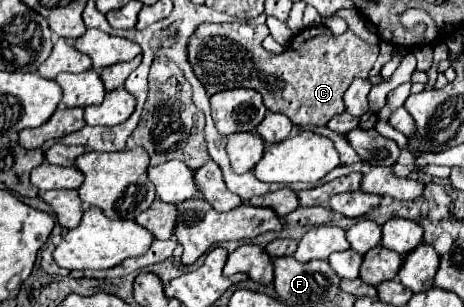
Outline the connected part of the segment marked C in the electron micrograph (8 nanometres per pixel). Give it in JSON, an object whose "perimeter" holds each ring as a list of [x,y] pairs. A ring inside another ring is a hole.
{"perimeter":[[[204,23],[190,39],[188,61],[208,95],[234,87],[256,89],[268,111],[286,115],[298,127],[326,125],[334,115],[345,111],[344,93],[348,85],[355,78],[368,80],[379,55],[379,44],[362,41],[350,29],[334,35],[324,25],[306,27],[282,55],[268,53],[262,47],[264,37],[266,25]]]}

